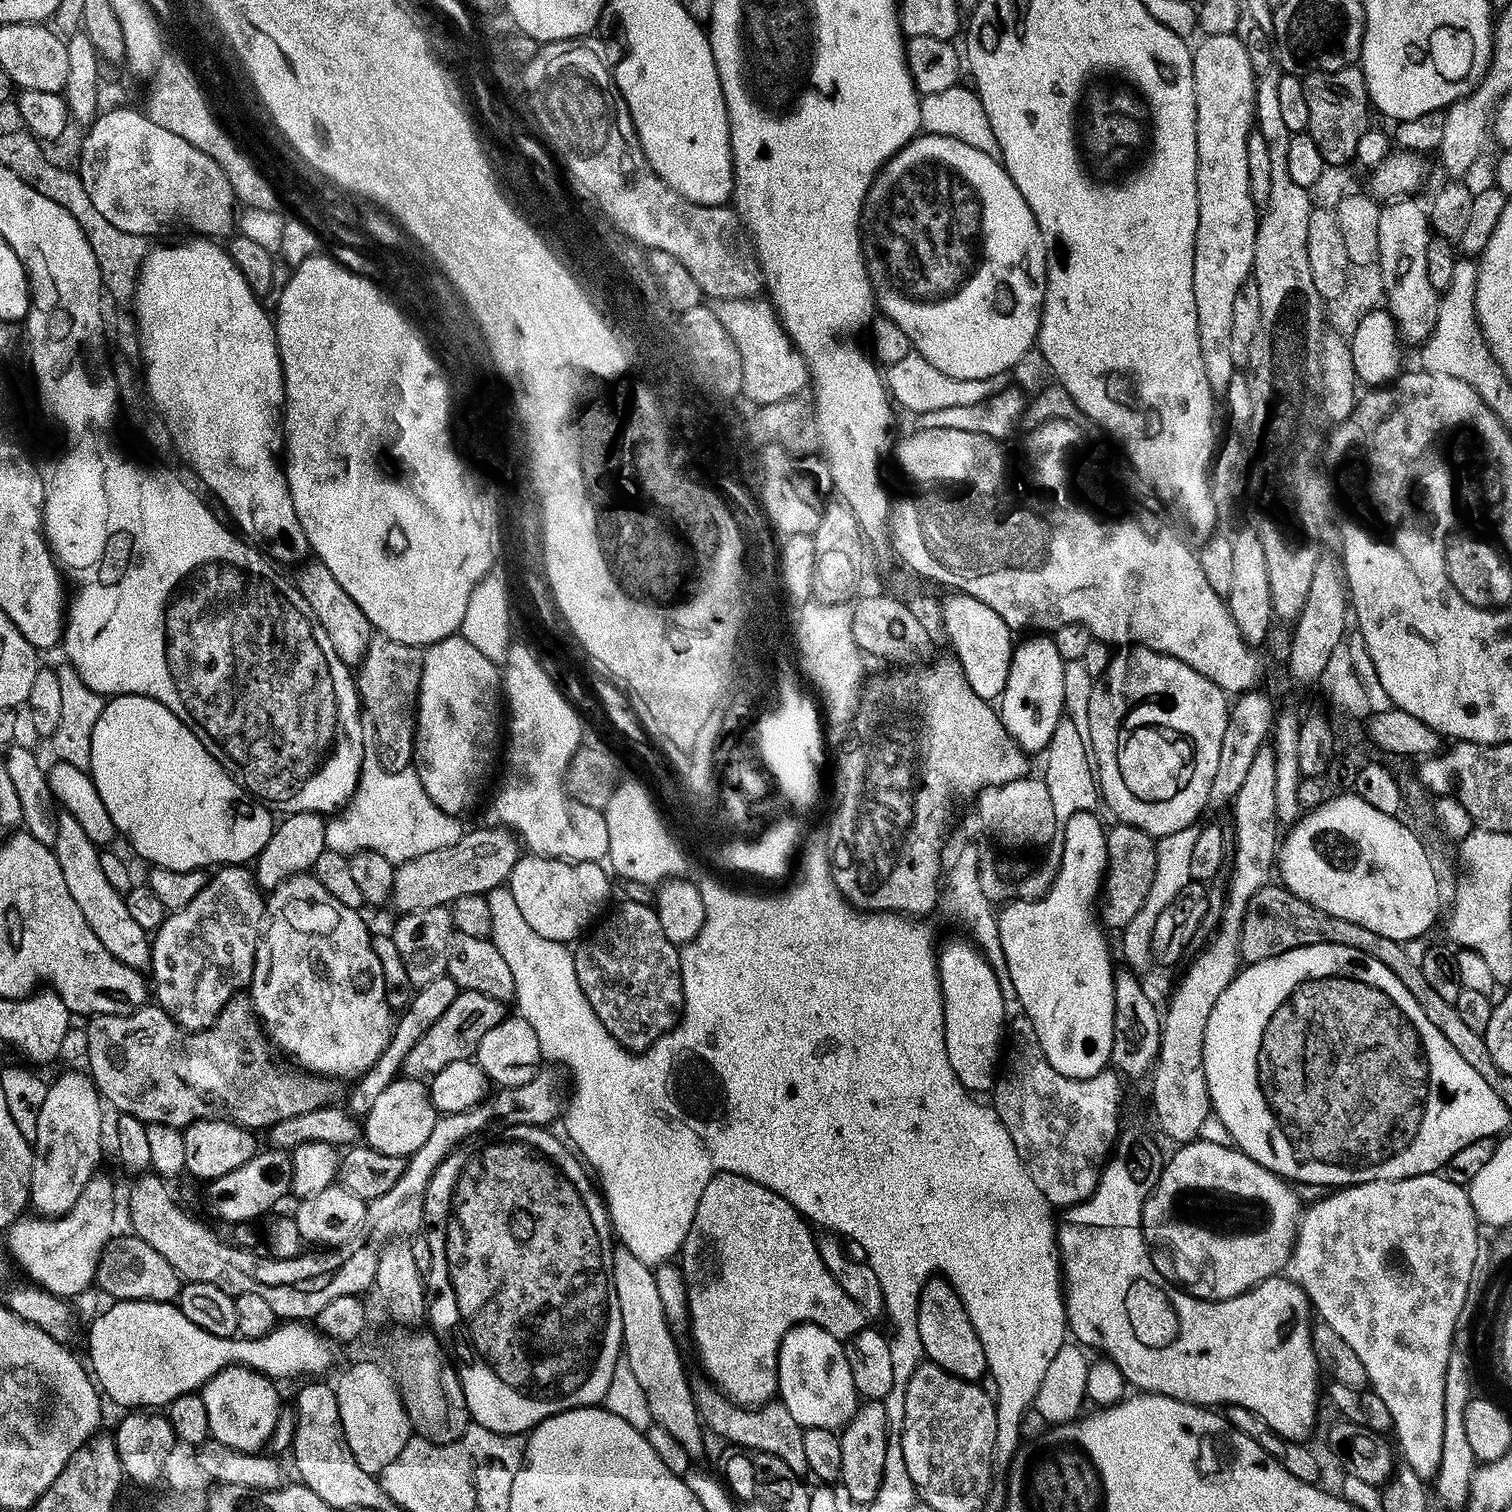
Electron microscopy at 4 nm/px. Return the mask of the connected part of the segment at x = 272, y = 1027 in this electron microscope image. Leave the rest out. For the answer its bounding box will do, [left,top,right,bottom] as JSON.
[250,874,394,1078]

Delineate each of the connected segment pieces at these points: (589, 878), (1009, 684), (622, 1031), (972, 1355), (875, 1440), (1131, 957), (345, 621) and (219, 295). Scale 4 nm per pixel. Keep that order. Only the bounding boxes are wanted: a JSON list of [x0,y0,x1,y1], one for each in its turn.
[[506,854,609,941],[998,634,1065,754],[572,900,684,1054],[918,1278,988,1381],[838,1400,888,1506],[1120,826,1200,966],[294,562,374,666],[134,238,309,565]]

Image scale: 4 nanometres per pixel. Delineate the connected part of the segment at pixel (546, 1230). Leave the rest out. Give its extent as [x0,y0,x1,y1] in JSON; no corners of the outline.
[422,1124,622,1436]

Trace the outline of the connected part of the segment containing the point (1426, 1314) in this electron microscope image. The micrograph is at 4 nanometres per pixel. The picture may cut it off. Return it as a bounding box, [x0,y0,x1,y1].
[1290,1172,1480,1482]

